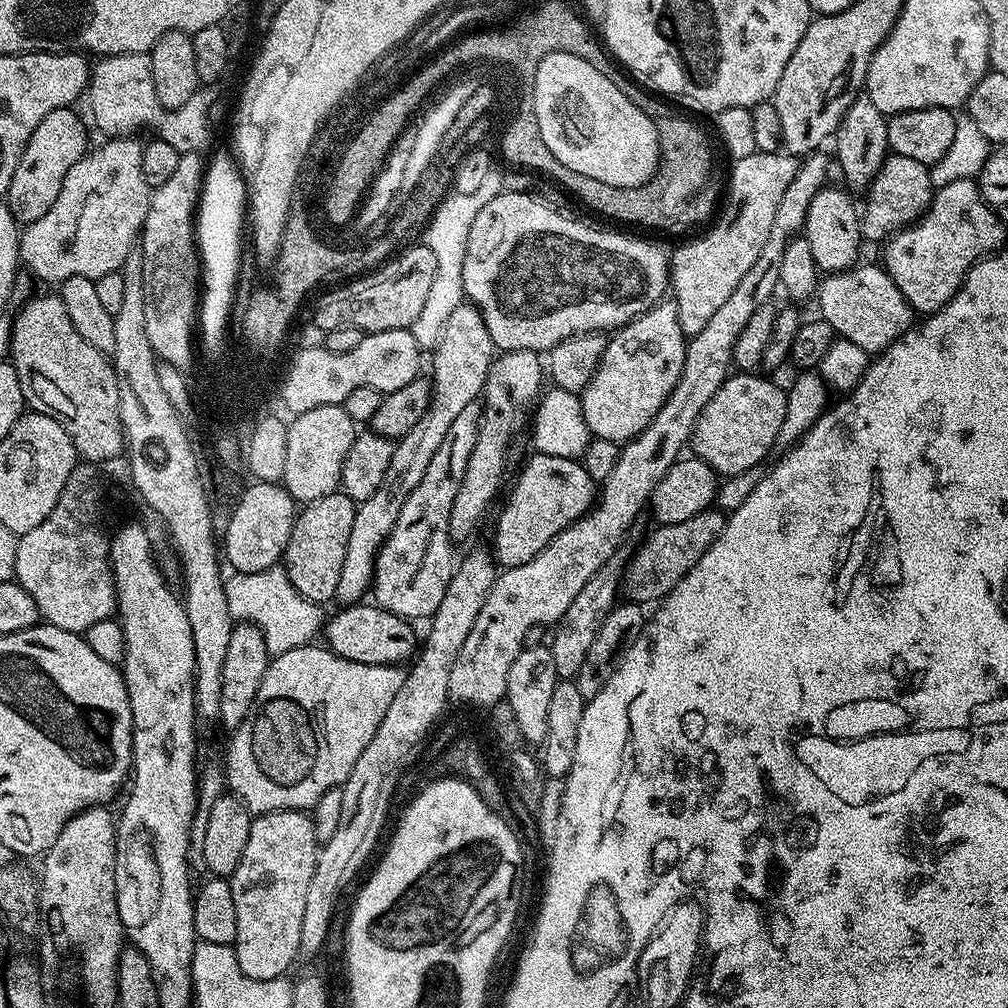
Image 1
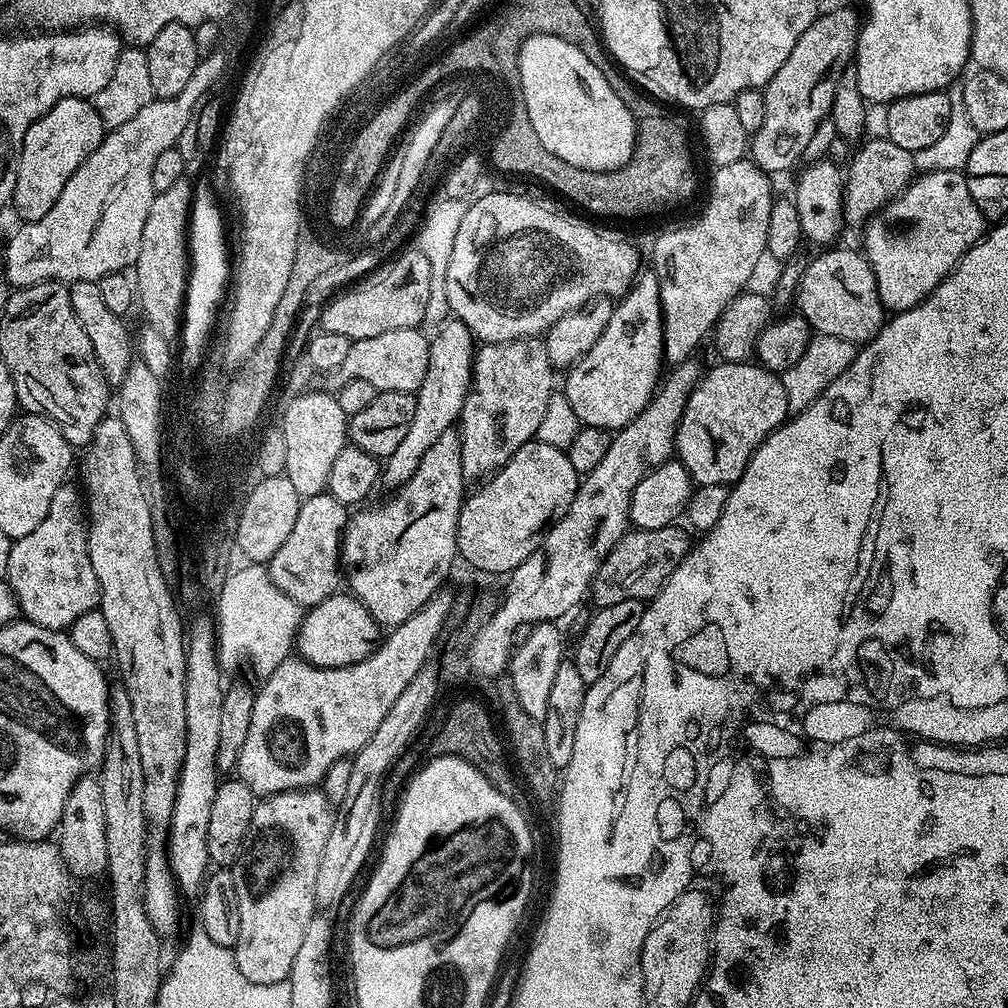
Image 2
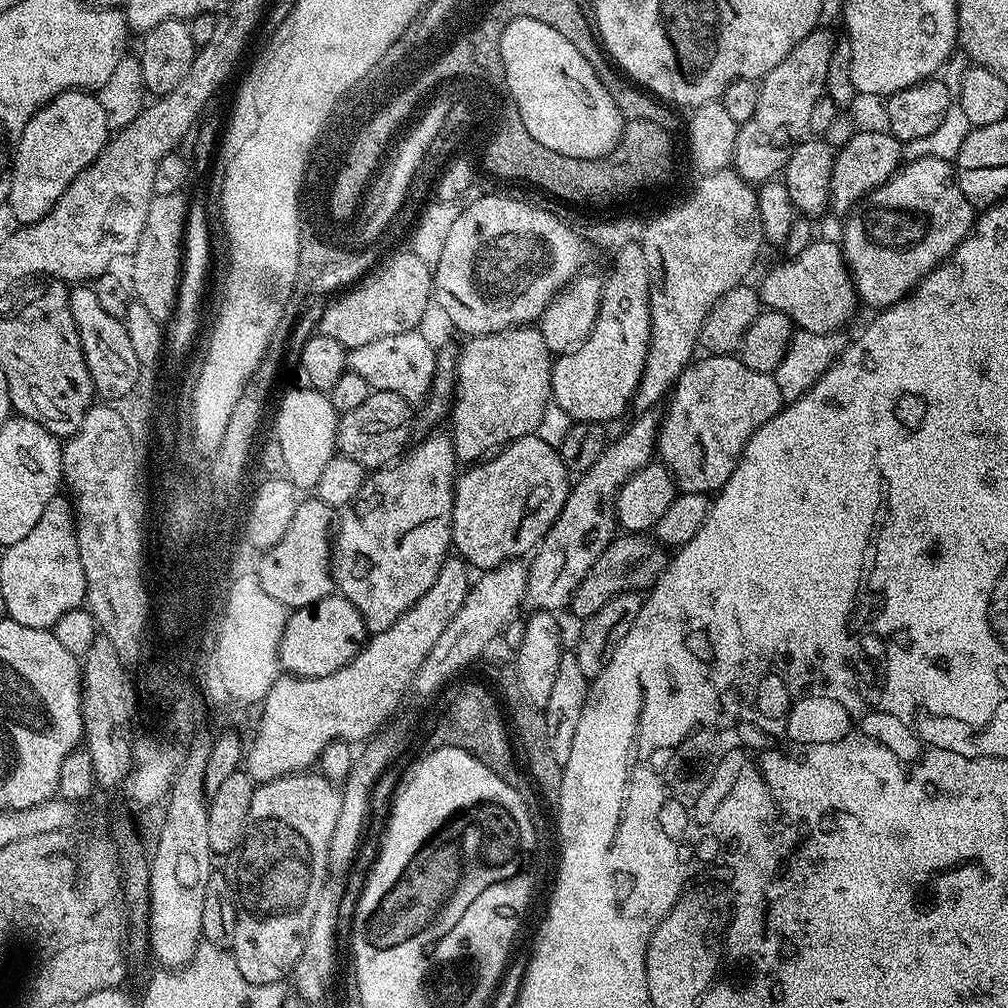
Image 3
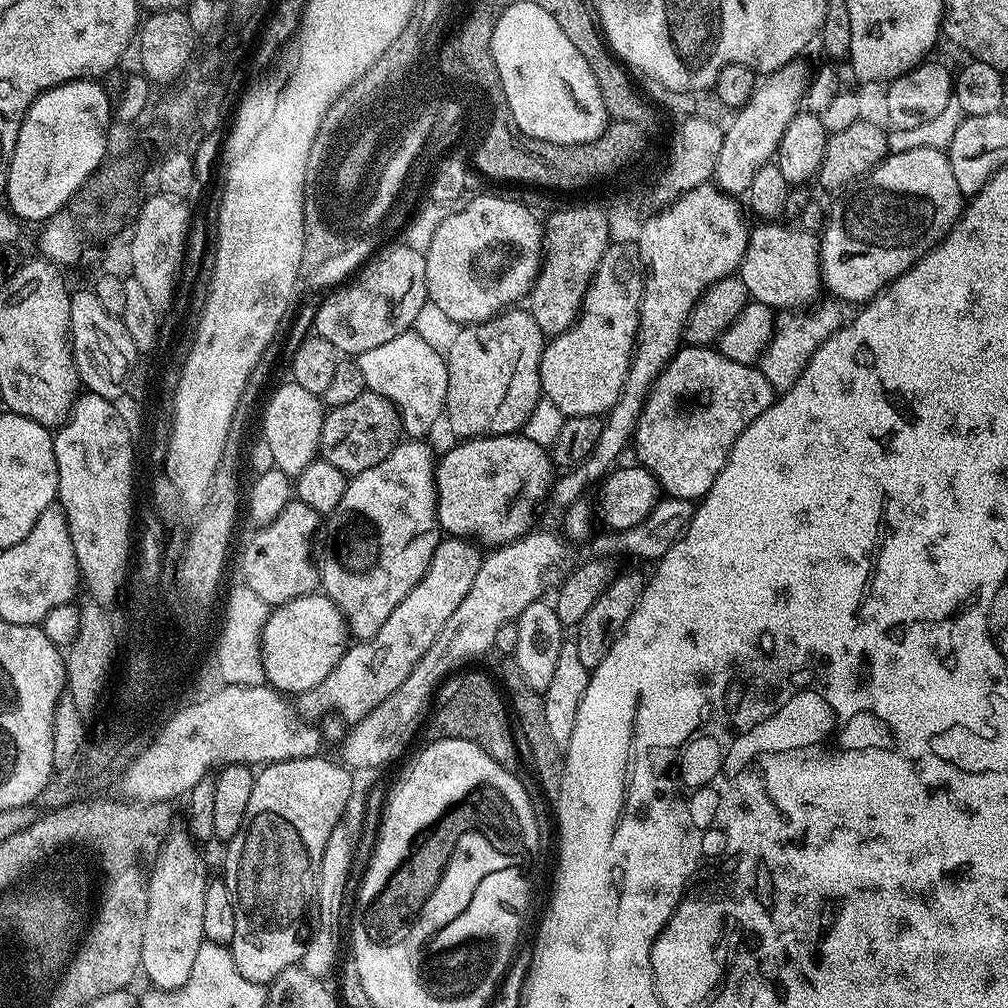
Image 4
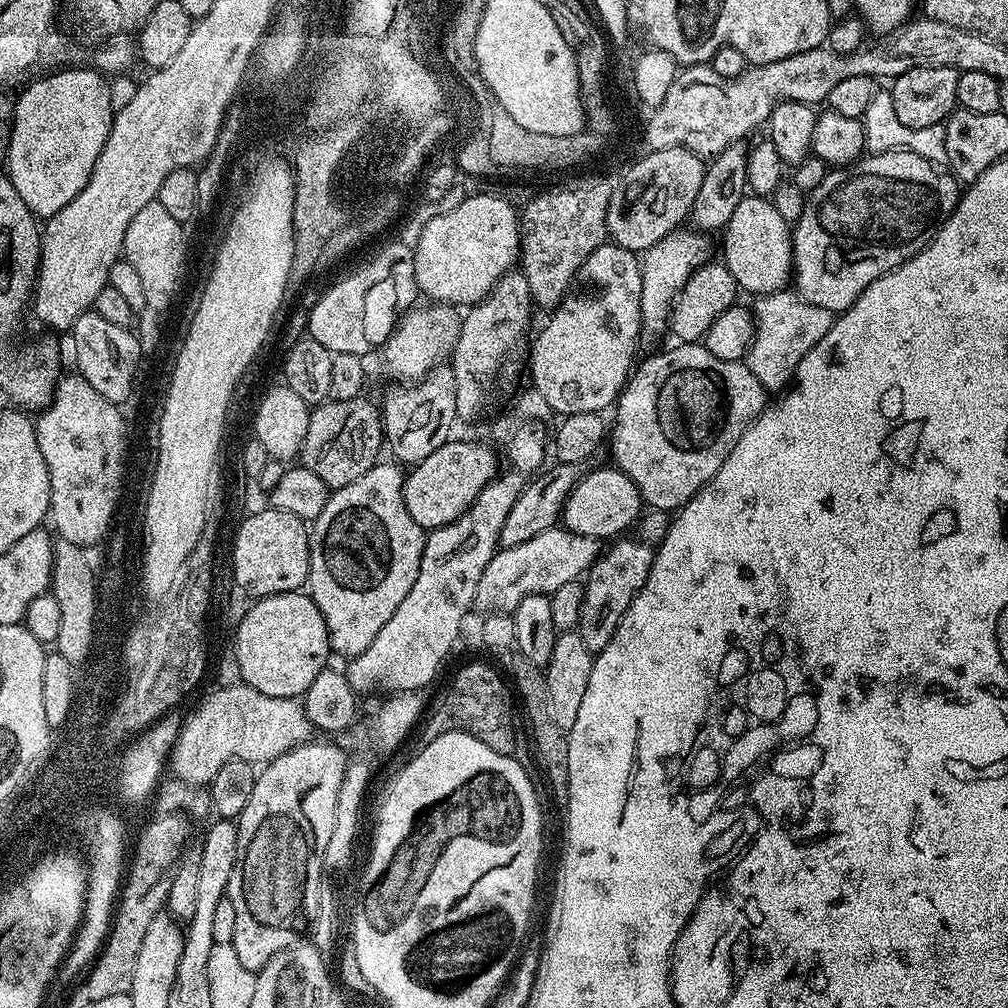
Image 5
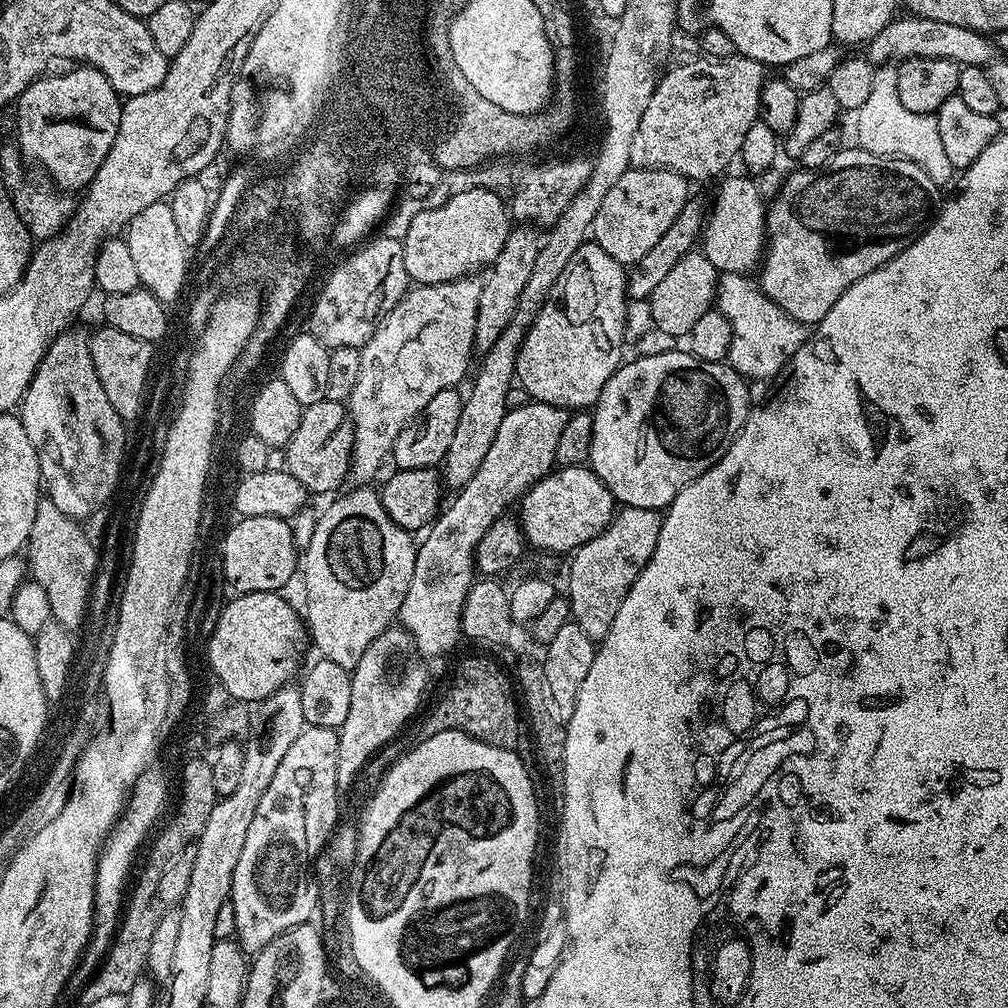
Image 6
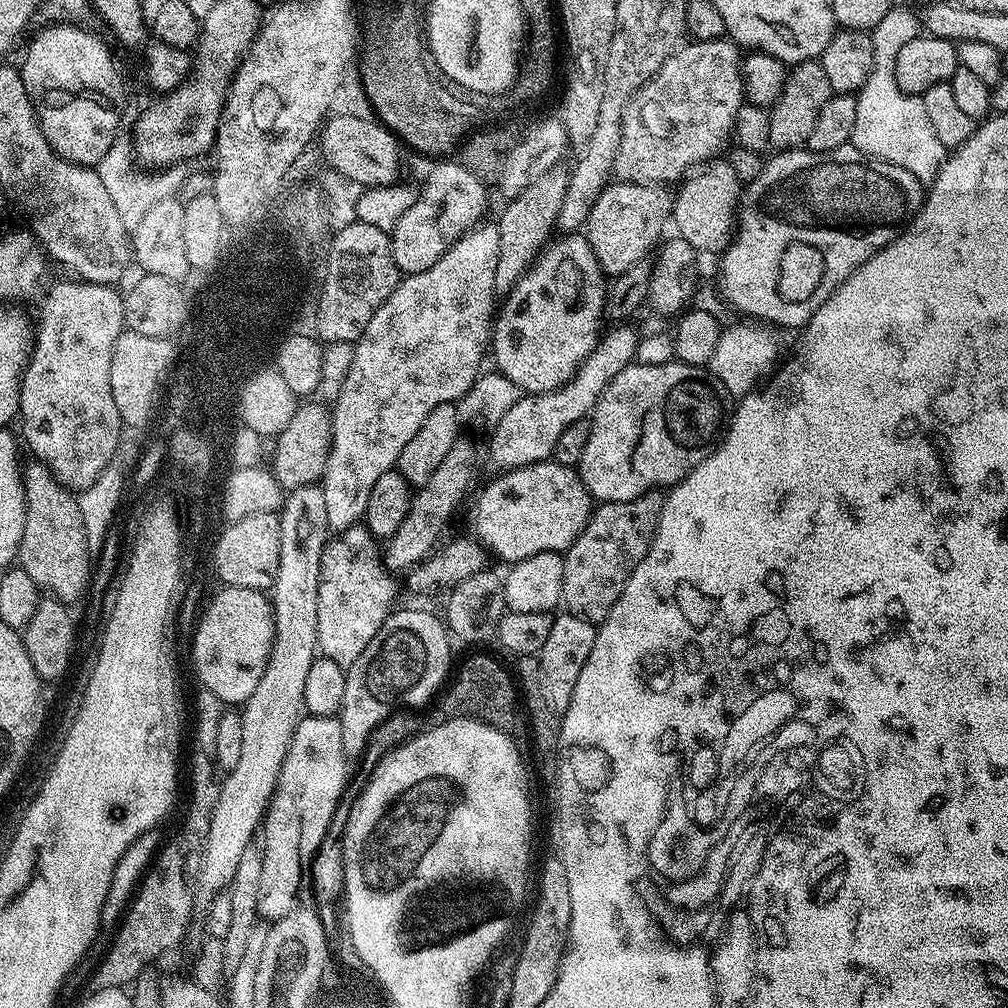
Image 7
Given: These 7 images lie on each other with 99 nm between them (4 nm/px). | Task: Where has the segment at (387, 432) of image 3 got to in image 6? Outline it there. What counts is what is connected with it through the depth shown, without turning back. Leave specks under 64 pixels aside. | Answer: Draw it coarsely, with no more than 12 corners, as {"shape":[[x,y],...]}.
{"shape":[[338,400],[307,405],[284,448],[309,494],[350,476],[354,430]]}

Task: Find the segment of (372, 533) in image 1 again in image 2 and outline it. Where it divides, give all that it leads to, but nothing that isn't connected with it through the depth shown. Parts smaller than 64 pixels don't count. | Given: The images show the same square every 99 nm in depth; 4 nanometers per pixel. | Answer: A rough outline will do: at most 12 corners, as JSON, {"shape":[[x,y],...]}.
{"shape":[[449,318],[428,345],[410,430],[382,484],[414,478],[426,450],[459,421],[478,344]]}

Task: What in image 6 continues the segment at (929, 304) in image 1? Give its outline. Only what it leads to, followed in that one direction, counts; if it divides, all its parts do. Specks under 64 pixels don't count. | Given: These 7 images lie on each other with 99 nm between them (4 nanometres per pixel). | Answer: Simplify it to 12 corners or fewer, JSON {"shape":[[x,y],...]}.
{"shape":[[841,147],[766,208],[758,285],[807,326],[913,244],[938,186]]}

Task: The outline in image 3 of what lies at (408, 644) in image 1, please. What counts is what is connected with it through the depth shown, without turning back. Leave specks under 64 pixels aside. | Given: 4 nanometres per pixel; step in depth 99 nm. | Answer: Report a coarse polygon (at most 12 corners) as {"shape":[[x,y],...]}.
{"shape":[[345,596],[289,615],[280,667],[322,678],[369,636]]}

